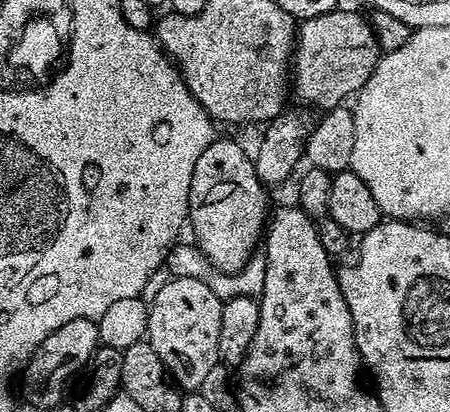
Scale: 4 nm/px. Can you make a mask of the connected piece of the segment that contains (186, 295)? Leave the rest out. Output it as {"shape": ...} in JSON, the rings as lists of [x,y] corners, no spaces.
{"shape":[[[176,277],[167,279],[167,284],[158,288],[158,293],[148,304],[146,314],[145,339],[150,341],[152,350],[160,354],[160,362],[164,362],[166,371],[170,373],[170,379],[182,390],[201,389],[204,378],[212,371],[220,361],[218,351],[220,350],[220,314],[222,313],[222,300],[216,296],[205,285],[196,278]]]}

